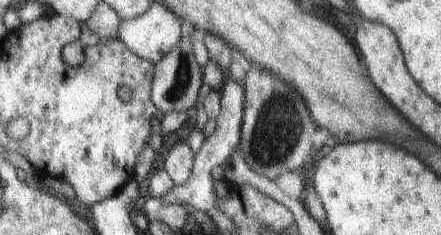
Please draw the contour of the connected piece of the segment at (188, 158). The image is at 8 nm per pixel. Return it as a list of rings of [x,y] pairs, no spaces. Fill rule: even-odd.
[[[188,141],[177,142],[165,159],[165,169],[171,174],[177,185],[190,182],[194,174],[197,154]]]

